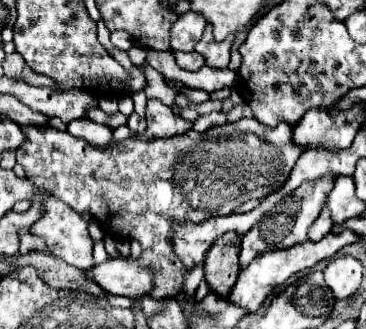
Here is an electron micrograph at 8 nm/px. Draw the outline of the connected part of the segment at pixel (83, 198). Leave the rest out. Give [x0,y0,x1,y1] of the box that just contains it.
[17,118,303,298]

